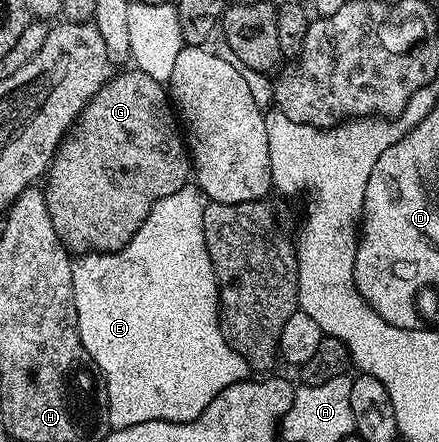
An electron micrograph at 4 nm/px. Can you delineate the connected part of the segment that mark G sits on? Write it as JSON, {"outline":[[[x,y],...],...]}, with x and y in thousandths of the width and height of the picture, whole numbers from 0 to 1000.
{"outline":[[[317,161],[301,165],[273,165],[257,183],[239,181],[230,190],[228,204],[210,217],[207,226],[185,249],[178,267],[178,287],[182,283],[182,303],[164,321],[144,330],[141,344],[125,357],[123,371],[105,391],[105,412],[109,421],[96,428],[105,448],[107,489],[123,495],[125,525],[134,527],[139,538],[150,541],[150,554],[157,566],[182,563],[191,568],[226,568],[232,572],[267,572],[301,534],[323,514],[333,486],[378,441],[396,441],[396,432],[421,425],[433,410],[433,339],[424,326],[421,303],[405,281],[403,258],[396,253],[394,231],[387,226],[387,210],[367,186],[353,183],[342,170]]]}

